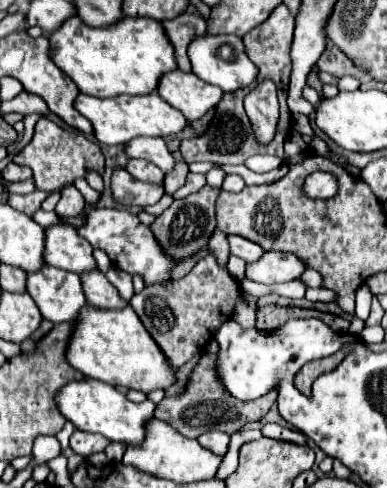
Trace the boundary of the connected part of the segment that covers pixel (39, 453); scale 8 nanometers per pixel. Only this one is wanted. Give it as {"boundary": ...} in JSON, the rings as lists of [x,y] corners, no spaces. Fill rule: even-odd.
{"boundary":[[[40,436],[40,438],[36,438],[34,448],[32,448],[32,456],[34,456],[32,464],[34,466],[36,464],[44,464],[50,458],[54,458],[56,456],[56,446],[60,446],[56,436]]]}

